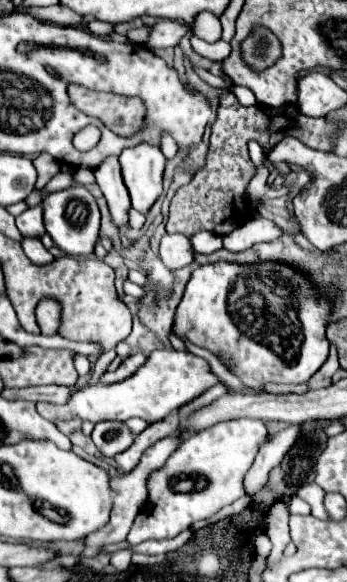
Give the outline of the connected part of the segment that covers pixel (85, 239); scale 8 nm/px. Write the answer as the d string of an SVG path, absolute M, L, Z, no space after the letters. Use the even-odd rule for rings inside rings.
M71 186L61 192L49 194L41 202L45 214L45 230L53 238L53 242L69 256L89 256L93 254L93 246L99 240L99 208L93 194L85 186Z

